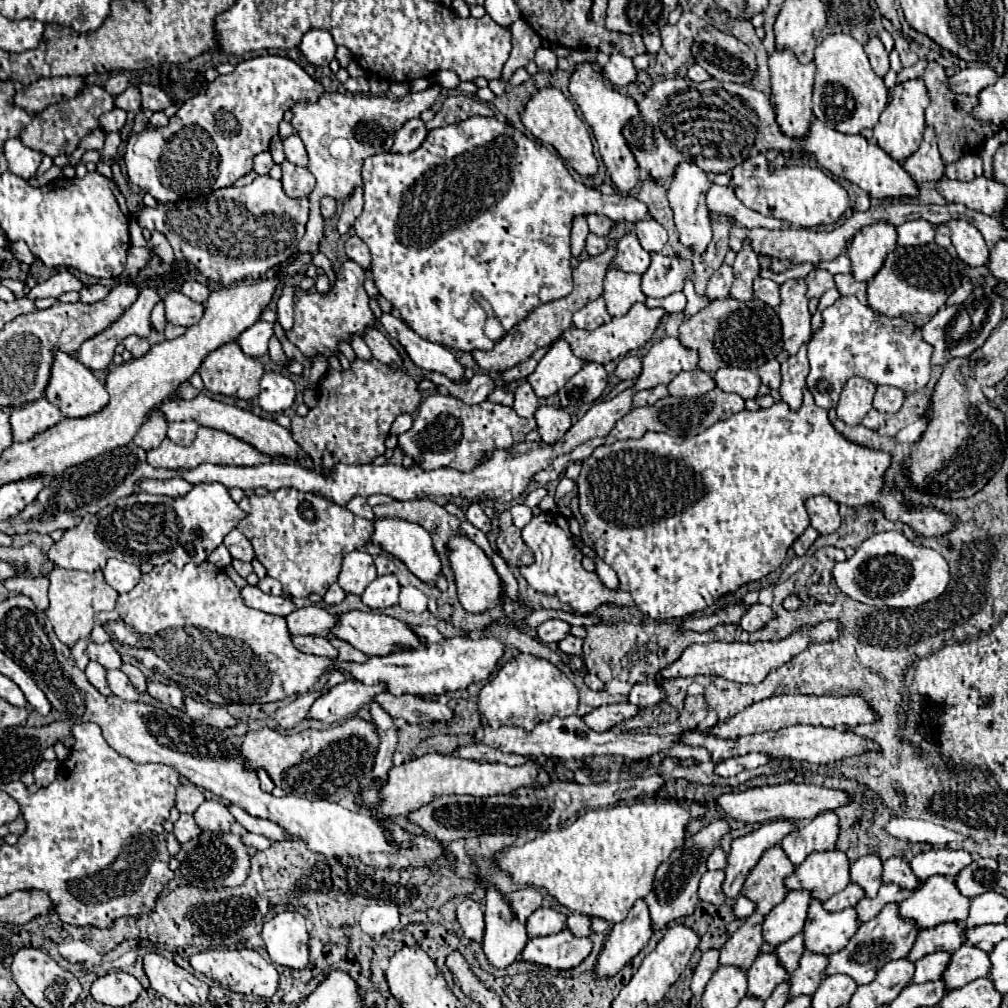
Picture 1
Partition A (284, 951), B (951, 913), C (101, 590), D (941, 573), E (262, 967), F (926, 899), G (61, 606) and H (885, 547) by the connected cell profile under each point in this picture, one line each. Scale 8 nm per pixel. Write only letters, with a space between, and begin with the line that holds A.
A
B F
C G
D H
E

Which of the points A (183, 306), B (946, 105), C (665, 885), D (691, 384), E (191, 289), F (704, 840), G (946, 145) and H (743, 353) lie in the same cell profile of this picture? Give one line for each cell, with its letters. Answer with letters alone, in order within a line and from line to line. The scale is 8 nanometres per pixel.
A
B G
C F
D
E
H

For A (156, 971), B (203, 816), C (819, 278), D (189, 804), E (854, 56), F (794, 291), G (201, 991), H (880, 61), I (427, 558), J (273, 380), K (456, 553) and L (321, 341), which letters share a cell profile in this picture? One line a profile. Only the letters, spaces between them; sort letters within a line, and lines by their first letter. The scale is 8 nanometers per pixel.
A G
B
C
D
E
F
H
I
J
K
L

